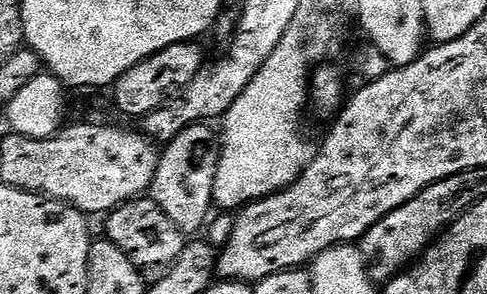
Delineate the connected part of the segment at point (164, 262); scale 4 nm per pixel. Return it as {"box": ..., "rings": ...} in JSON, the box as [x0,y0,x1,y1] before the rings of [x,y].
{"box":[104,195,187,271],"rings":[[[145,195],[138,197],[135,201],[128,201],[126,205],[119,206],[108,214],[104,221],[104,236],[113,241],[115,247],[119,247],[119,251],[123,251],[123,255],[127,255],[127,259],[131,259],[131,263],[135,263],[142,271],[168,269],[170,265],[177,262],[187,243],[186,234],[182,233],[179,227],[175,227],[175,223],[167,219],[165,212]]]}

